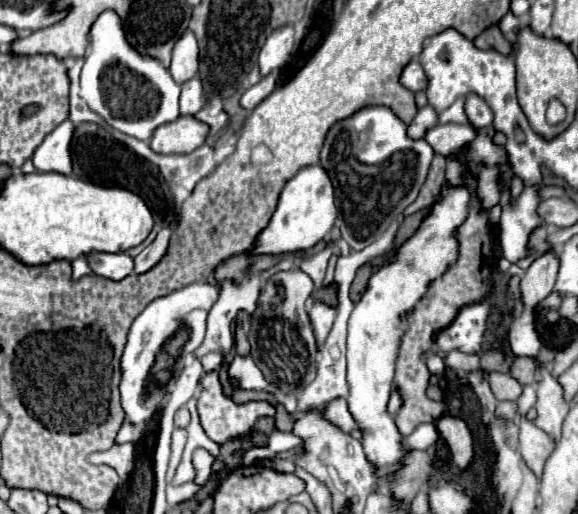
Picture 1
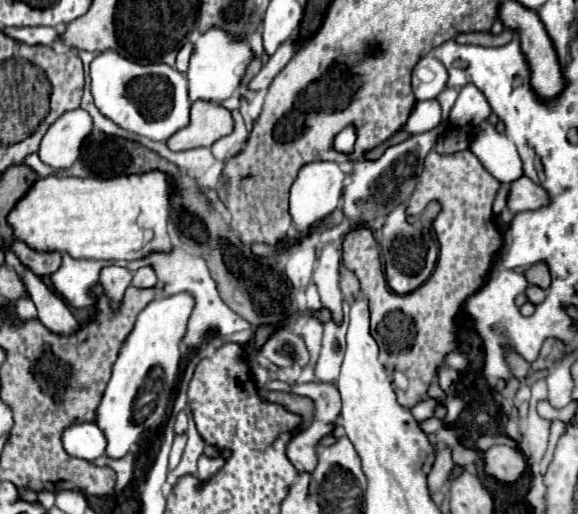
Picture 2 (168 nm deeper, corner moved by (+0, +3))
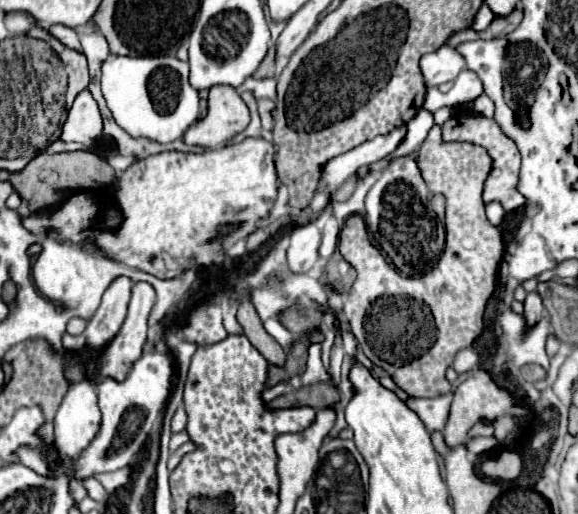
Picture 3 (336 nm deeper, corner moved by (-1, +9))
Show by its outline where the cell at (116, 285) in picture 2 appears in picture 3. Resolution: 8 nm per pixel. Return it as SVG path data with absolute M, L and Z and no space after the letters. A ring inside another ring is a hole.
M117 277L113 283L107 287L103 301L95 315L89 319L87 329L79 337L63 335L63 347L67 351L83 351L83 349L105 349L115 335L119 333L125 315L127 315L127 305L131 299L131 287L133 281L129 277Z

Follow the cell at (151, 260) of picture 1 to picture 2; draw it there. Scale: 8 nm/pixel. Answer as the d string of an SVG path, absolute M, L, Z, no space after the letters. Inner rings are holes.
M142 267L134 273L134 279L132 279L132 285L138 287L138 289L150 289L150 287L156 287L156 275L152 271L152 267Z

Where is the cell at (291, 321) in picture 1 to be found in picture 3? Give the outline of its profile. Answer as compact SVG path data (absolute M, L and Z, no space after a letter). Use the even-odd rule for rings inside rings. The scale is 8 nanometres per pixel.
M315 223L295 227L291 233L291 245L287 249L289 269L297 275L307 273L319 261L319 243L321 231L315 227Z

